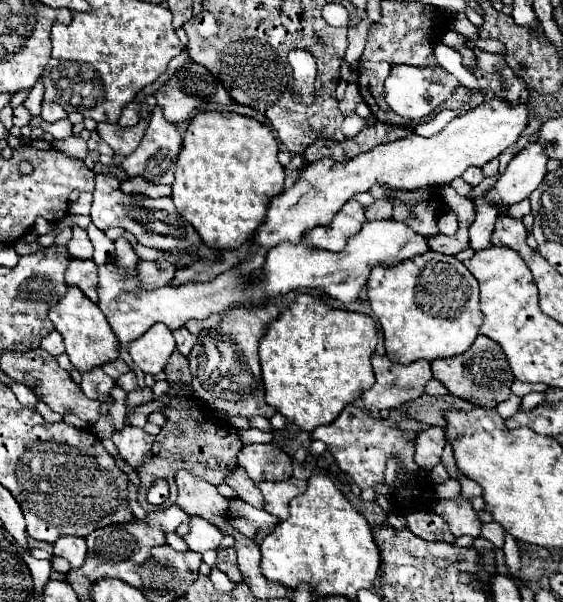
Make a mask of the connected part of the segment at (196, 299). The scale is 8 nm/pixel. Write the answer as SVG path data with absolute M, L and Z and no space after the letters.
M367 221L363 229L345 245L343 251L331 253L317 247L307 247L303 243L289 245L281 243L267 253L267 261L259 271L255 281L245 281L237 269L231 269L209 283L187 283L181 287L161 287L155 291L145 291L139 287L135 277L137 255L133 253L127 239L115 241L117 263L99 265L99 309L105 313L111 329L119 337L121 345L129 345L137 337L141 337L155 323L165 323L171 331L185 325L189 319L205 319L213 313L225 313L233 305L245 303L261 303L273 295L285 295L299 287L321 289L325 295L339 299L341 303L353 303L359 297L359 291L365 287L369 273L373 267L389 267L399 265L415 255L429 251L429 237L419 235L409 225L401 221Z

